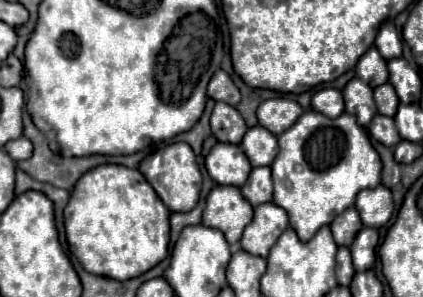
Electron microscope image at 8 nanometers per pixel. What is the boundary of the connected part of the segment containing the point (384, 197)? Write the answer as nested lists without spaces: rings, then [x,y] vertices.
[[[378,185],[376,189],[360,191],[356,199],[356,209],[360,213],[364,227],[376,227],[376,229],[382,227],[384,223],[388,223],[394,211],[390,189],[384,185]]]

